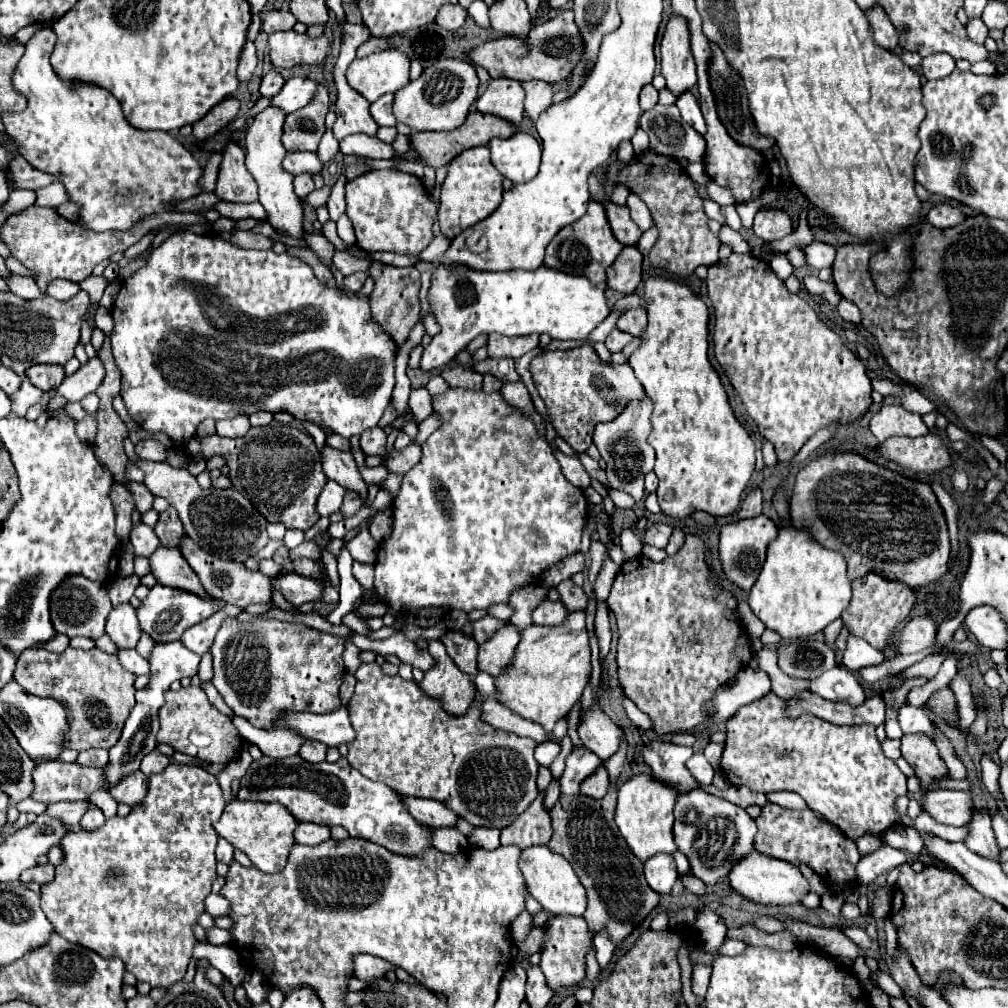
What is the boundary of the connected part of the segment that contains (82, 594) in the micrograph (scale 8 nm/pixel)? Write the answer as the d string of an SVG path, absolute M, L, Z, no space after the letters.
M81 574L67 576L51 594L51 622L59 634L69 638L87 636L91 640L105 634L105 616L111 612L111 600L107 596L107 588L101 582L89 580Z

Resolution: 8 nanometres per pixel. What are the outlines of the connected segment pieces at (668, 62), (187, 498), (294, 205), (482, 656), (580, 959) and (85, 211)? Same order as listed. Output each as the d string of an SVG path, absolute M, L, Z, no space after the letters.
M673 14L665 26L661 40L661 74L667 80L667 88L677 96L693 88L697 82L697 64L691 52L691 36L687 20Z
M137 458L133 464L145 472L143 484L151 492L163 496L169 504L175 506L185 534L191 536L205 552L211 552L223 560L245 562L251 558L251 554L257 554L269 542L265 516L261 516L261 512L235 488L219 490L211 486L209 490L201 490L195 476L183 468L171 468L167 462L151 462L141 458Z
M265 108L253 120L253 126L247 128L247 156L245 166L249 174L255 178L259 186L259 202L267 210L267 222L281 234L293 240L305 242L305 228L303 228L303 202L295 198L293 192L293 174L289 174L281 164L287 150L281 144L281 130L283 130L285 114L279 108Z
M505 622L489 640L479 644L477 670L487 672L493 678L505 674L507 666L515 656L515 648L519 644L519 628L511 622Z
M551 916L547 922L549 936L545 940L541 952L541 970L553 990L561 986L577 986L585 978L585 952L591 946L591 938L587 934L587 924L577 916Z
M41 28L25 44L25 52L13 72L13 88L27 98L29 106L21 114L3 118L5 130L17 140L19 152L29 164L43 172L59 174L65 184L71 202L81 206L81 222L95 230L127 230L143 216L155 214L159 210L169 210L169 204L177 200L187 200L201 192L199 176L201 166L197 160L177 142L169 132L161 130L139 130L133 128L123 116L119 100L105 88L91 82L67 82L57 76L49 56L55 46L55 32L51 28Z

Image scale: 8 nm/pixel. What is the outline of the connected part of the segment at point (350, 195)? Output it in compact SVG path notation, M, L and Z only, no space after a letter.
M371 170L345 184L347 216L353 222L357 246L365 252L387 250L405 256L417 256L433 240L431 226L437 206L431 202L423 182L397 170Z

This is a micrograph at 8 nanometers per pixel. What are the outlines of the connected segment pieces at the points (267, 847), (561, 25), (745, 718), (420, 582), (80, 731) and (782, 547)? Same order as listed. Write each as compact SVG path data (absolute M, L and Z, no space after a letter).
M233 800L225 806L219 822L213 824L219 836L227 838L235 848L241 848L261 872L279 872L285 868L289 852L295 844L295 828L299 822L283 804L263 804L263 802L241 802Z
M559 12L555 18L547 22L539 22L531 28L527 40L519 40L515 36L503 36L495 40L487 40L471 50L467 56L473 64L483 66L491 78L513 78L513 80L545 80L545 82L565 82L571 74L571 68L581 60L583 54L583 38L579 36L577 24L573 20L573 12Z
M775 692L745 704L733 718L727 720L727 740L721 756L721 770L733 786L747 786L753 792L795 792L807 806L823 814L829 822L839 826L849 838L857 840L863 834L883 838L883 834L897 824L893 802L897 796L907 794L907 776L889 760L875 736L875 728L863 726L835 726L809 712L793 718L787 716L787 700L781 700Z
M449 388L443 396L433 398L433 408L435 412L441 414L443 424L437 432L433 432L427 442L423 444L423 458L421 462L411 468L403 476L403 484L399 494L393 500L393 532L389 540L385 540L377 552L377 562L375 562L375 582L373 582L373 592L391 608L397 612L407 612L423 606L449 606L449 608L461 608L465 612L473 608L487 608L493 602L507 602L511 590L535 584L545 568L551 564L563 560L565 556L577 554L579 552L579 542L581 542L581 530L587 522L587 498L581 488L573 486L561 472L559 462L553 456L553 448L549 442L545 442L533 422L517 408L505 404L499 392L485 394L485 392L471 392L463 388Z
M69 646L61 654L53 654L53 652L47 652L41 648L29 648L19 656L13 678L25 692L35 694L35 696L51 696L65 706L65 710L69 714L69 718L67 718L69 720L67 748L75 748L75 750L111 748L119 740L123 724L125 724L131 708L135 706L135 678L137 676L123 670L115 654L105 654L99 648L81 650L81 648Z
M781 526L775 540L767 546L767 558L761 568L761 574L755 586L749 592L749 606L755 616L771 630L777 630L785 640L801 638L815 632L821 632L829 622L841 616L841 612L851 604L851 580L847 578L847 564L845 558L829 548L823 548L807 528L795 526Z

